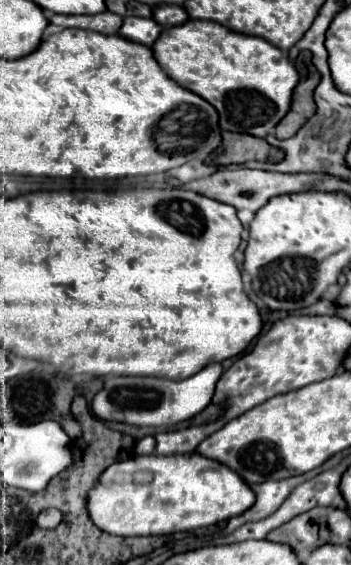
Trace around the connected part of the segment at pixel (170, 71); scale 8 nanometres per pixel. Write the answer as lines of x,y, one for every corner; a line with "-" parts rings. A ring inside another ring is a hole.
194,21
182,23
180,27
170,27
162,31
160,39
152,45
154,59
160,63
160,67
166,71
166,75
182,85
184,89
200,95
208,103
212,103
220,115
220,129
222,131
234,131
234,133
246,133
264,139
288,113
292,91
298,83
298,73
294,65
288,61
288,57
270,45
268,41
260,37
240,35
226,27
220,27
212,21

